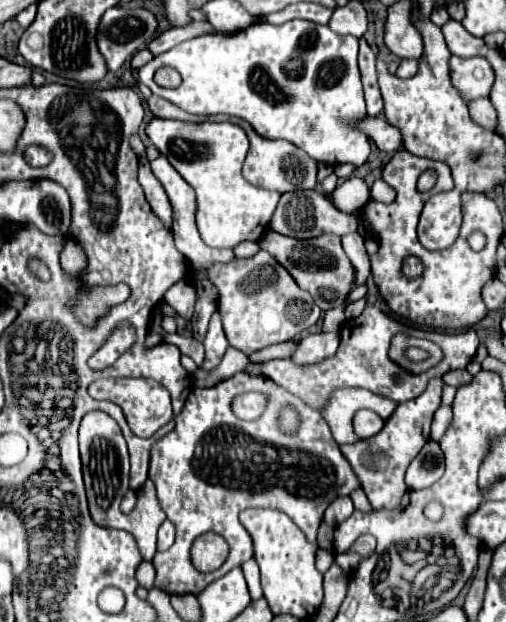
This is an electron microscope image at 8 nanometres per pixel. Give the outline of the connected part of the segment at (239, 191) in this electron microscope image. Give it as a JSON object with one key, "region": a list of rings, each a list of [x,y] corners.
{"region":[[[156,118],[148,124],[148,136],[160,154],[172,162],[176,172],[196,190],[196,224],[208,246],[233,249],[240,242],[260,240],[276,212],[280,192],[256,188],[247,180],[242,180],[248,136],[240,126],[230,122],[192,124]]]}

